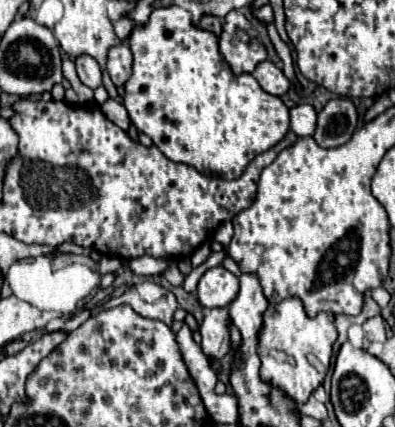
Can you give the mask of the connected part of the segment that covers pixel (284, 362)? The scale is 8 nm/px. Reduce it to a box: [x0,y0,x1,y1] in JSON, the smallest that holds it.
[258,297,338,405]

